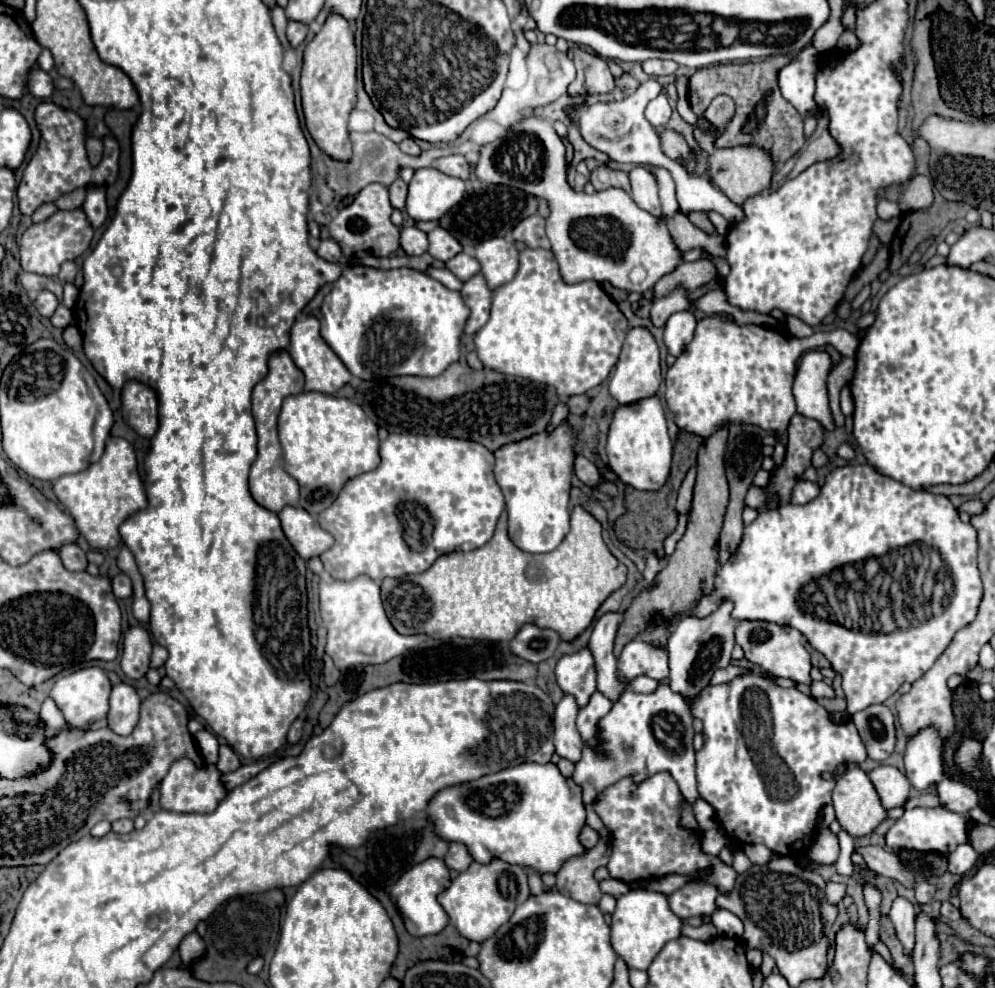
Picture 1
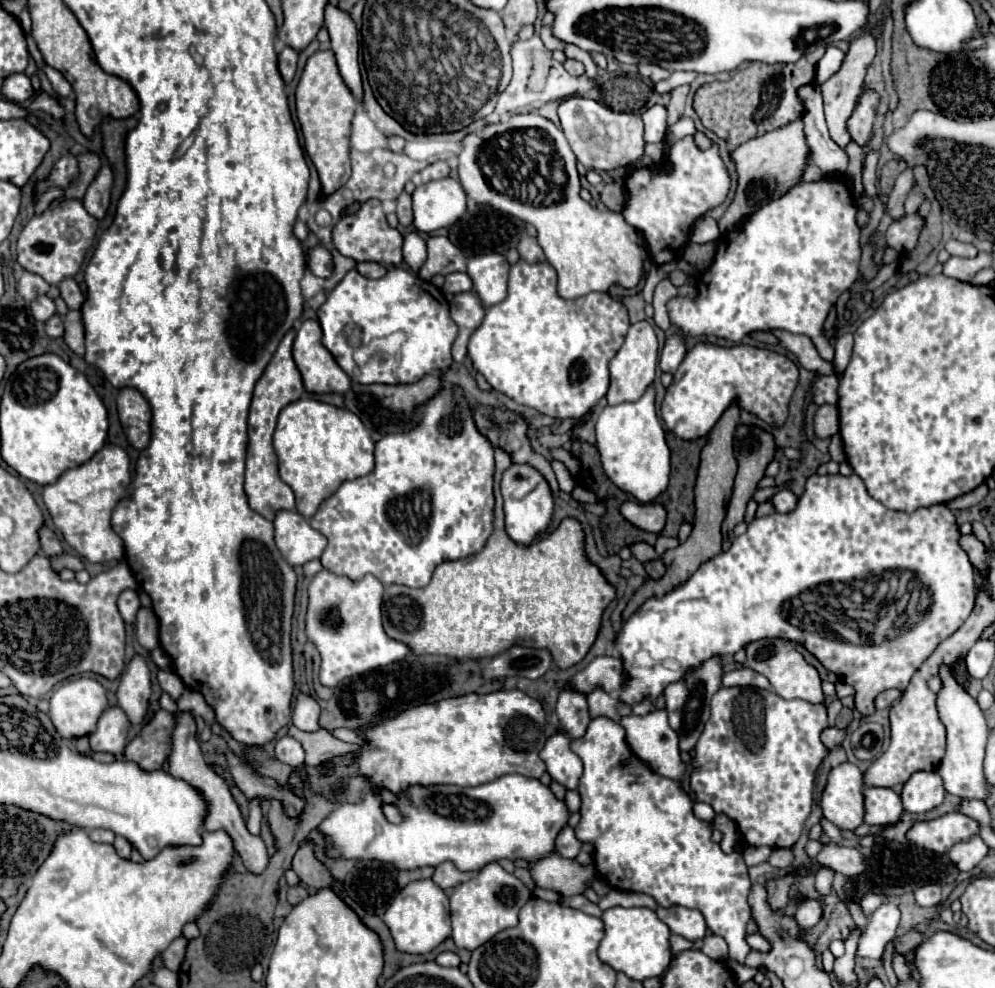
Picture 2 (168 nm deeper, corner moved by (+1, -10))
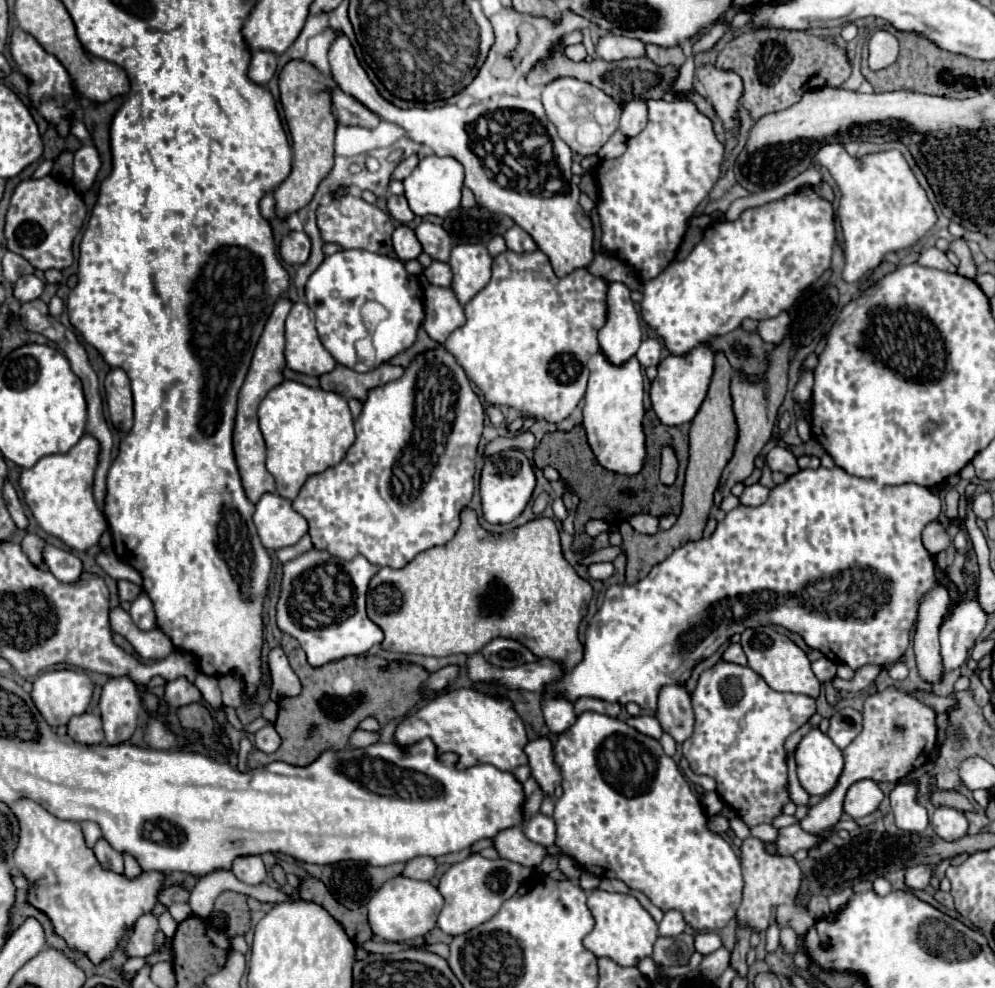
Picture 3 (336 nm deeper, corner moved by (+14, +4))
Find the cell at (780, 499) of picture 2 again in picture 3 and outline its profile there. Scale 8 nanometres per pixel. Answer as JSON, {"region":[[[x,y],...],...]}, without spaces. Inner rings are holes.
{"region":[[[752,484],[752,486],[744,488],[744,492],[740,494],[738,500],[740,500],[742,506],[760,506],[760,504],[766,502],[768,494],[770,494],[770,490],[768,490],[766,486],[762,486],[762,484]]]}

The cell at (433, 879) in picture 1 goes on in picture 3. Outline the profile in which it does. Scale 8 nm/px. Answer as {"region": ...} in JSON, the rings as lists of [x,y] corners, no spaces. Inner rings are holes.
{"region":[[[404,876],[390,878],[368,902],[368,924],[376,936],[388,942],[408,942],[424,938],[434,926],[442,910],[444,898],[430,882],[410,880]]]}

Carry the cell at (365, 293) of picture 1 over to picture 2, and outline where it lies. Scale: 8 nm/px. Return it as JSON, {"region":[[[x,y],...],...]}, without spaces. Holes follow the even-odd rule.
{"region":[[[389,268],[389,272],[379,280],[371,280],[361,276],[357,270],[349,270],[345,278],[331,290],[325,304],[317,310],[317,316],[323,328],[323,346],[333,354],[337,364],[359,384],[397,384],[397,378],[401,384],[411,384],[423,378],[427,372],[441,372],[453,364],[451,346],[459,328],[455,326],[455,322],[451,322],[449,304],[437,286],[421,280],[407,270]],[[353,330],[359,332],[359,340],[363,342],[389,336],[393,332],[403,332],[405,344],[401,362],[395,358],[393,366],[389,366],[381,364],[379,358],[373,358],[369,364],[359,366],[353,360]]]}

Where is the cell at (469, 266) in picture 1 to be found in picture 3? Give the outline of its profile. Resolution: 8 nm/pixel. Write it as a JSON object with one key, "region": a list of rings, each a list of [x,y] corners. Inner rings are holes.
{"region":[[[432,262],[430,264],[430,268],[426,268],[424,270],[424,274],[426,274],[426,278],[428,278],[428,282],[430,284],[434,284],[434,286],[450,286],[450,282],[452,282],[452,272],[450,272],[450,266],[448,264],[444,264],[444,262]]]}

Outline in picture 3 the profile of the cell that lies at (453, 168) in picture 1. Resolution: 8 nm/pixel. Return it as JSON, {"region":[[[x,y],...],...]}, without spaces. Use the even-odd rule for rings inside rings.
{"region":[[[410,156],[410,158],[402,160],[396,166],[396,170],[392,172],[392,180],[404,180],[406,176],[410,176],[410,172],[416,168],[416,164],[418,164],[418,156]]]}

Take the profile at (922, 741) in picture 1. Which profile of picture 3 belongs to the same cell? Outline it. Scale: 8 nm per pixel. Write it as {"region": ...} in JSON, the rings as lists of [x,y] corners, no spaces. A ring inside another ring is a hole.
{"region":[[[914,782],[898,784],[890,794],[890,802],[896,826],[902,832],[922,832],[928,826],[928,812],[924,806],[918,806],[916,802]]]}

